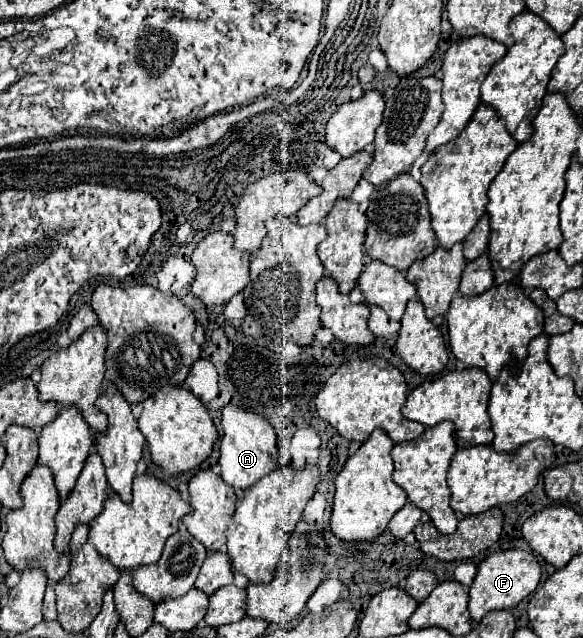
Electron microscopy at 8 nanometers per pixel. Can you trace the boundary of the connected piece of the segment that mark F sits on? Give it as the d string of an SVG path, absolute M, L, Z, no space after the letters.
M523 549L493 551L479 563L477 575L471 583L471 593L469 593L471 619L481 621L493 609L515 607L519 601L523 601L527 595L531 595L537 589L539 579L541 579L541 565L533 553Z

